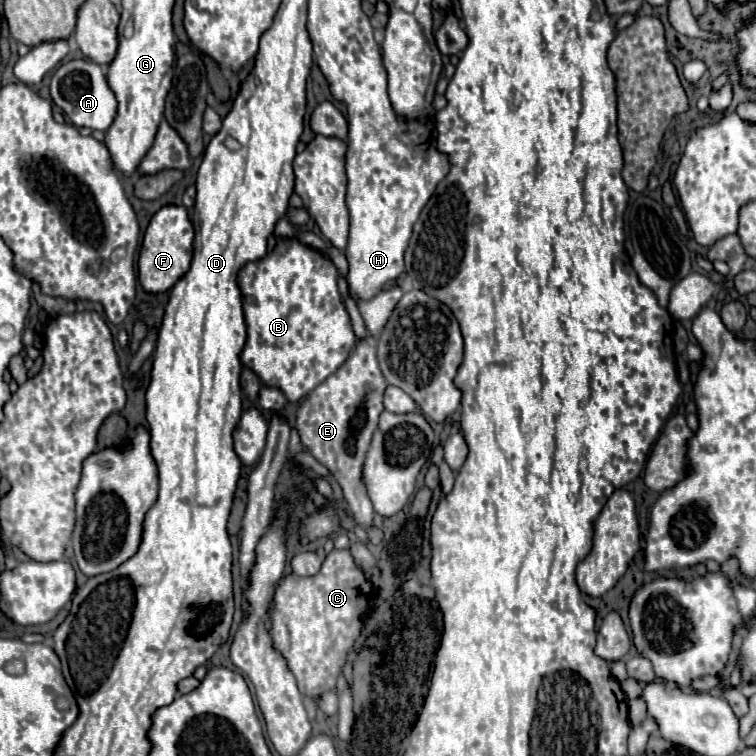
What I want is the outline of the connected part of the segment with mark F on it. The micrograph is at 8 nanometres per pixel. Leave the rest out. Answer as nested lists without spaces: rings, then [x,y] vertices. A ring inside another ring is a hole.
[[[164,206],[154,214],[144,232],[138,258],[138,280],[148,294],[162,294],[172,290],[174,284],[188,272],[192,260],[192,240],[194,228],[184,206]]]

